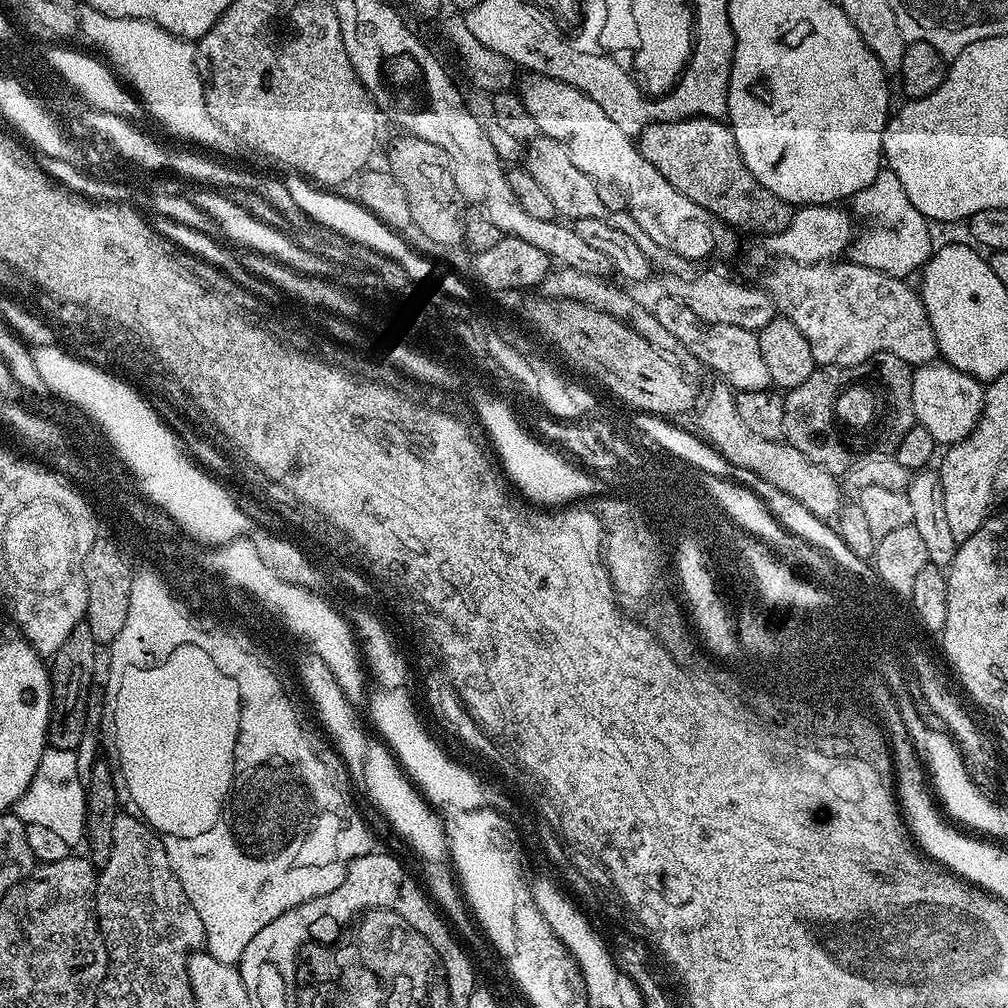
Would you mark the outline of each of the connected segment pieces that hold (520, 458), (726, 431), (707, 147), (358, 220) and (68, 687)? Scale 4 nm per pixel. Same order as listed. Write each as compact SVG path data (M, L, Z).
M488 400L488 404L480 407L475 414L474 427L482 431L491 451L502 458L513 493L531 509L541 509L544 512L551 512L561 506L579 505L584 496L585 469L580 466L575 468L576 464L559 447L537 438L531 431L528 433L516 421L510 408L507 403L492 404L492 400Z
M724 382L717 383L713 386L708 401L705 404L703 401L698 408L701 428L699 431L703 439L719 451L733 469L753 471L759 478L764 478L766 482L782 490L783 494L806 506L806 510L810 510L811 514L824 521L835 521L842 507L841 481L822 466L818 466L818 462L810 462L810 458L806 458L802 450L794 450L794 446L790 446L783 439L767 440L746 430L742 418L738 418L733 389Z
M685 116L676 120L657 119L643 128L638 137L642 158L646 158L674 190L686 194L690 202L698 202L698 206L736 230L753 228L770 237L790 226L793 205L778 198L778 194L770 194L770 190L750 174L731 127L723 119Z
M292 174L289 177L286 180L287 199L291 207L296 207L304 218L321 223L322 226L328 226L335 233L348 238L350 242L356 242L363 248L369 248L389 261L414 259L414 252L408 249L407 242L400 237L403 235L397 229L383 224L369 208L360 203L359 199L347 200L346 197L339 196L341 194L339 191L329 190L299 174Z
M82 622L74 626L70 638L66 638L56 655L51 657L52 709L48 719L48 744L58 750L74 750L89 731L88 691L92 688L92 675L96 672L96 651L98 645L94 634L90 634L87 622Z

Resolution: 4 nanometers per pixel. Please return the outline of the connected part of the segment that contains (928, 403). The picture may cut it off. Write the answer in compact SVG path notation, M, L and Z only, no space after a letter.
M943 362L921 364L912 374L912 405L916 415L916 423L920 424L935 438L937 445L951 446L960 444L972 431L976 429L976 423L980 421L980 411L984 408L985 385L975 380L970 374L958 370L954 366Z

